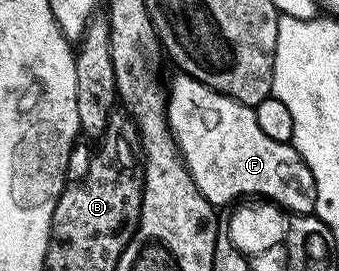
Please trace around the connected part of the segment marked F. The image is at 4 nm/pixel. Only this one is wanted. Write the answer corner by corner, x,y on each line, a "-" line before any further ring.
186,74
176,75
171,79
170,85
168,84
167,117
179,153
200,195
204,195
204,199
208,199
208,203
215,207
226,204
229,206
239,199
258,198
265,199
267,202
275,201
276,204
290,209
286,211
294,215
313,214
316,203
315,179
312,178
307,165
303,163
301,155
295,151
293,144
274,140
265,135
260,128
259,120
256,119
253,106
224,96

